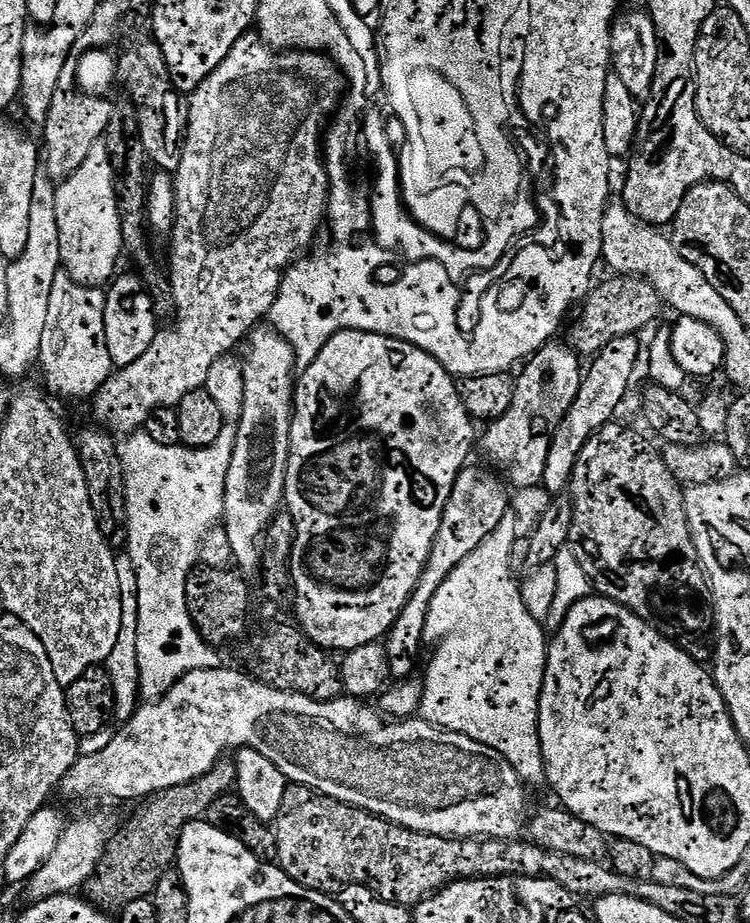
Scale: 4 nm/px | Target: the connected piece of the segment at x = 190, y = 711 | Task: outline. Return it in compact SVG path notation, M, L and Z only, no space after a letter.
M213 666L206 668L202 672L187 672L181 680L176 681L167 692L158 700L145 703L145 708L140 708L129 715L128 721L115 733L116 736L109 742L105 748L100 748L97 752L92 752L89 756L81 755L77 759L76 764L71 770L64 775L64 781L60 783L58 792L59 795L77 796L78 799L84 800L87 796L109 796L112 800L132 800L131 802L139 802L147 797L153 796L156 792L162 790L170 790L170 786L182 786L191 780L202 778L202 774L206 774L214 767L218 761L225 759L225 755L221 754L220 748L225 748L228 754L235 753L236 750L232 744L237 744L241 748L252 747L252 716L256 716L256 712L264 712L264 716L280 716L280 720L292 720L296 716L306 717L308 719L315 719L321 714L321 710L317 708L319 699L309 698L307 695L297 695L295 691L284 691L282 689L274 689L270 685L263 682L257 682L255 679L247 680L240 672L231 672L228 668L219 668L220 666Z

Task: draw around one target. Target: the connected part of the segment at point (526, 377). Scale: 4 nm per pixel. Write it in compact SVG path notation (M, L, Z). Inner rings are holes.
M550 342L536 353L533 353L533 356L523 365L523 368L525 368L520 376L518 374L515 377L513 401L503 415L504 422L495 420L489 425L490 430L484 438L484 446L492 455L498 456L499 462L505 464L505 466L511 466L515 463L518 468L524 468L516 476L518 484L520 482L536 481L544 476L545 463L547 462L551 443L551 432L562 421L562 417L577 396L582 381L582 364L580 368L577 359L579 357L571 347L564 344L560 347L556 345L556 342Z

